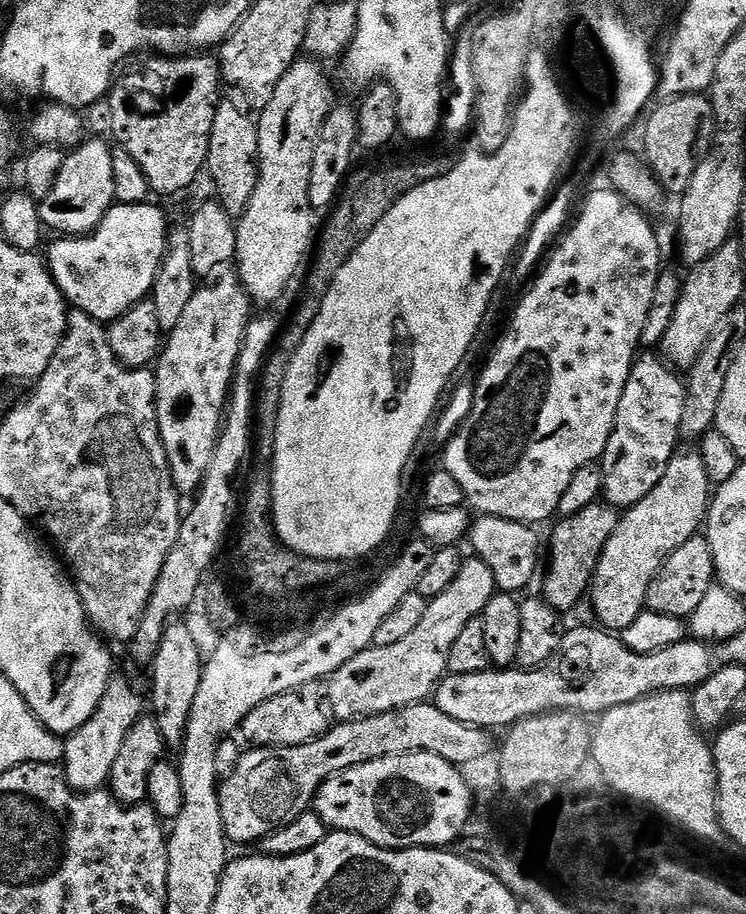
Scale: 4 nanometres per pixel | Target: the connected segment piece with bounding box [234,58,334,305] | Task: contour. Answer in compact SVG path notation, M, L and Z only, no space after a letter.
M297 58L291 66L286 70L286 74L278 82L278 86L274 90L274 94L270 99L263 101L264 108L258 115L258 123L256 133L258 134L258 146L260 147L260 177L258 178L258 186L254 186L254 198L250 198L250 206L246 206L246 210L238 218L236 224L236 258L234 261L235 275L239 276L240 284L244 291L248 294L249 301L260 304L272 304L284 291L288 288L288 283L296 276L296 271L300 268L300 263L313 251L314 248L314 232L312 236L312 215L314 209L310 202L310 166L314 166L314 146L318 142L318 134L322 130L322 126L326 122L326 118L331 114L334 101L332 101L332 84L328 81L328 76L324 73L325 65L317 62L312 58Z

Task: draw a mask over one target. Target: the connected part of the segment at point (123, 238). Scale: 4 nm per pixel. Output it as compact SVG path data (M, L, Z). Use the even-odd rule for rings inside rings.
M152 202L117 203L94 231L83 236L64 236L46 251L46 263L60 293L75 311L111 322L130 311L151 293L154 278L168 248L170 223Z

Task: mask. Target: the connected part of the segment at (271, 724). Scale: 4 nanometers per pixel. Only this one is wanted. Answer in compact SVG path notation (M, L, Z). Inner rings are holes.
M307 684L254 706L254 710L246 714L242 725L242 733L249 740L247 743L257 748L289 748L323 736L330 727L330 709L325 697L321 693L319 696L316 690L313 685Z

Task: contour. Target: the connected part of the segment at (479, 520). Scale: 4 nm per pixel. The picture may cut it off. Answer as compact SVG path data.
M477 515L472 522L472 531L470 533L470 544L475 555L486 566L490 566L494 573L494 582L497 589L509 594L520 594L520 591L531 582L537 579L538 569L542 564L542 548L540 552L540 536L535 527L522 522L514 522L506 518L497 516Z

